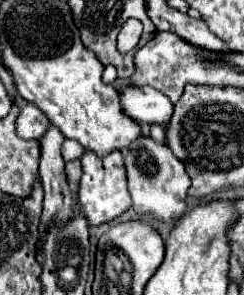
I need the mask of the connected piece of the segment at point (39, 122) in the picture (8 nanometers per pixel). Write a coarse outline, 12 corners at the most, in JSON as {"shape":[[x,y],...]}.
{"shape":[[26,103],[16,119],[22,139],[40,139],[50,123]]}

